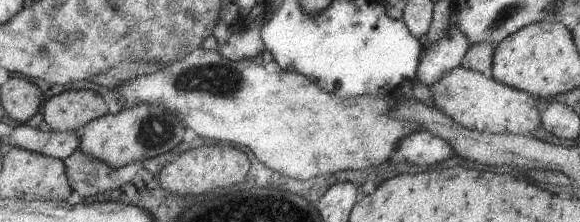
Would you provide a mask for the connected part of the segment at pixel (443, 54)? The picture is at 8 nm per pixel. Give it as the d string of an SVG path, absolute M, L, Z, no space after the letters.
M450 25L434 46L423 50L415 72L416 80L426 86L436 82L443 72L459 66L469 46L467 38L454 25Z

